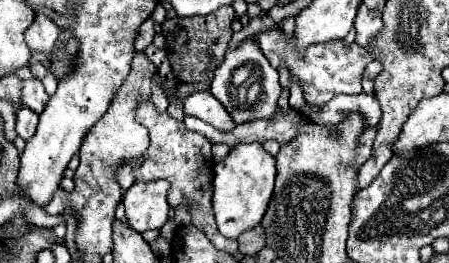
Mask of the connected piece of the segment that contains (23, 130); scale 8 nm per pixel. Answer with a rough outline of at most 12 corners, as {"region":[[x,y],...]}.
{"region":[[27,106],[17,110],[17,134],[33,138],[39,116]]}

